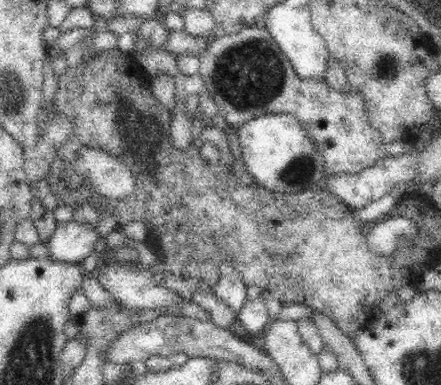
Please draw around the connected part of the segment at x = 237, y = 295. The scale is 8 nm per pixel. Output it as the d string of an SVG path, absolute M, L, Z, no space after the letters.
M226 262L220 270L219 283L213 288L214 293L223 301L233 314L234 322L240 321L242 312L248 303L247 289L237 274L233 273L233 266Z

